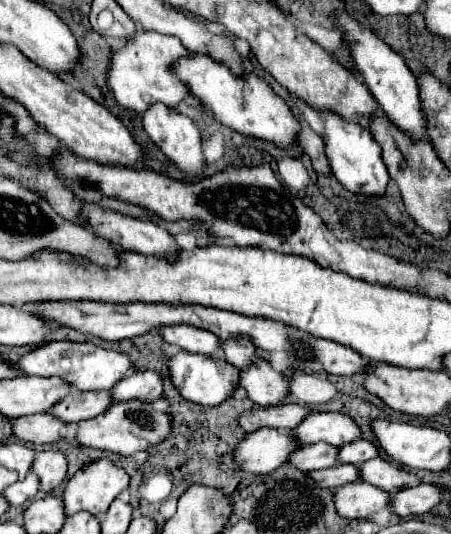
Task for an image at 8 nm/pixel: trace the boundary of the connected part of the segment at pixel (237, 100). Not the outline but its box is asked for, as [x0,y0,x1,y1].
[172,53,298,147]

